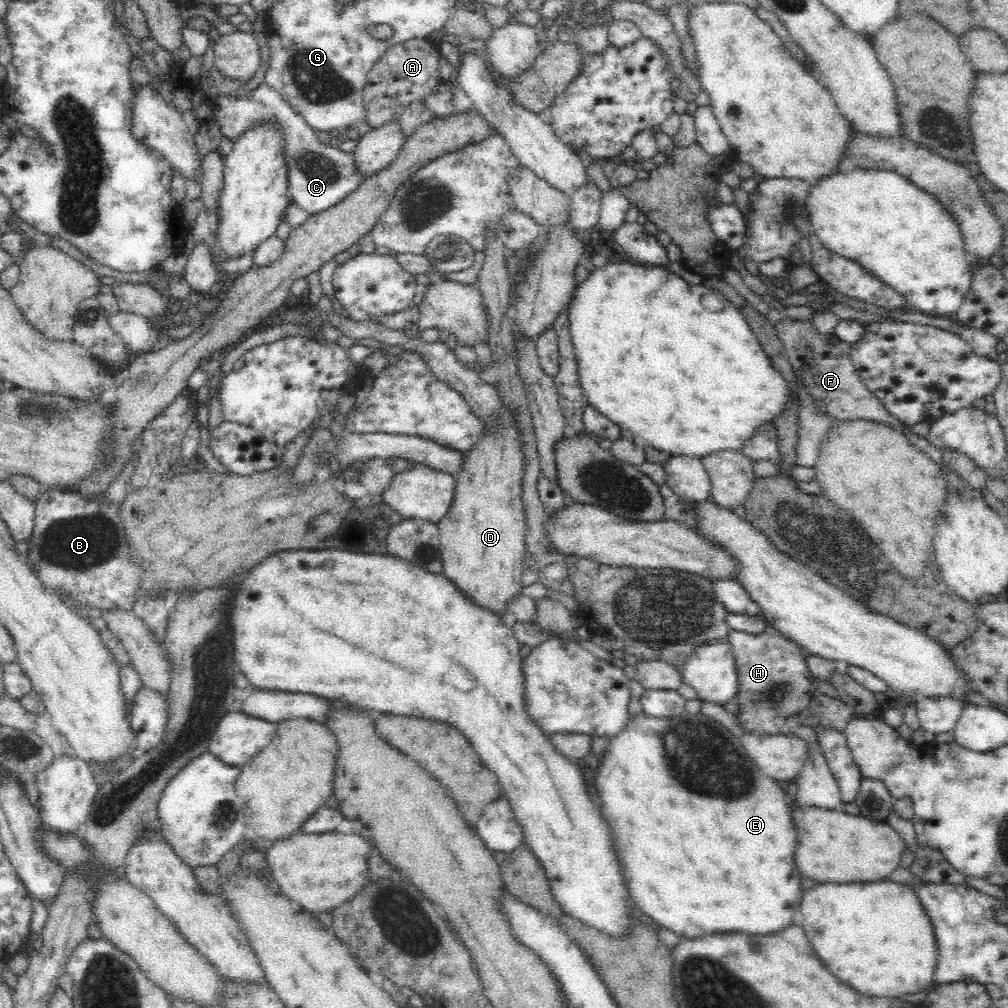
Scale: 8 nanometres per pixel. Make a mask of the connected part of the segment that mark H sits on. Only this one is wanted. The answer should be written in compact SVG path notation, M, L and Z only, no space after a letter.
M776 629L774 633L772 630L760 632L760 634L750 634L749 632L740 632L738 630L731 630L727 634L729 643L732 645L732 656L734 657L734 669L736 669L736 682L738 684L738 690L736 690L735 702L738 706L738 713L736 714L736 723L742 727L742 734L754 734L756 735L773 735L773 734L784 734L792 735L795 730L800 726L809 726L807 720L814 716L813 710L811 709L811 702L813 701L813 694L820 693L816 685L816 677L810 673L806 665L806 658L808 653L800 646L797 642L790 640L783 636L783 634Z

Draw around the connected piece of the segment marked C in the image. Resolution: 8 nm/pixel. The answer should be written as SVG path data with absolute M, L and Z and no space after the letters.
M265 82L246 94L244 98L234 98L233 95L234 93L230 96L218 96L213 101L204 98L203 105L198 110L194 109L197 116L201 117L201 125L206 125L211 118L214 118L218 120L222 136L235 141L248 126L273 118L275 124L285 131L285 159L289 174L290 201L308 214L313 215L330 209L354 192L365 179L356 168L353 153L320 143L314 129L309 127L304 118L297 115L280 94Z

